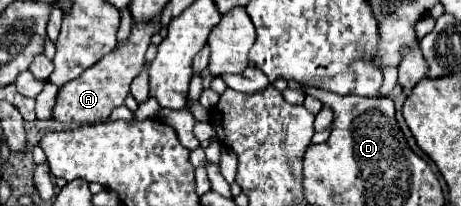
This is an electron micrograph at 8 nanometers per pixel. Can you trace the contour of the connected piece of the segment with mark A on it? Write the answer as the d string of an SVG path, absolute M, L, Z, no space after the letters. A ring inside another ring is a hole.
M158 21L136 23L132 27L130 37L124 43L118 43L118 47L112 53L108 53L102 61L94 63L80 77L76 77L74 81L60 87L60 91L56 95L54 109L52 109L52 117L58 119L58 121L64 121L64 123L76 123L76 121L98 123L98 121L106 121L110 117L112 109L124 103L124 99L130 91L132 79L138 75L140 67L144 65L144 53L150 45L150 37L152 37L152 33L158 31L158 27L160 27Z

